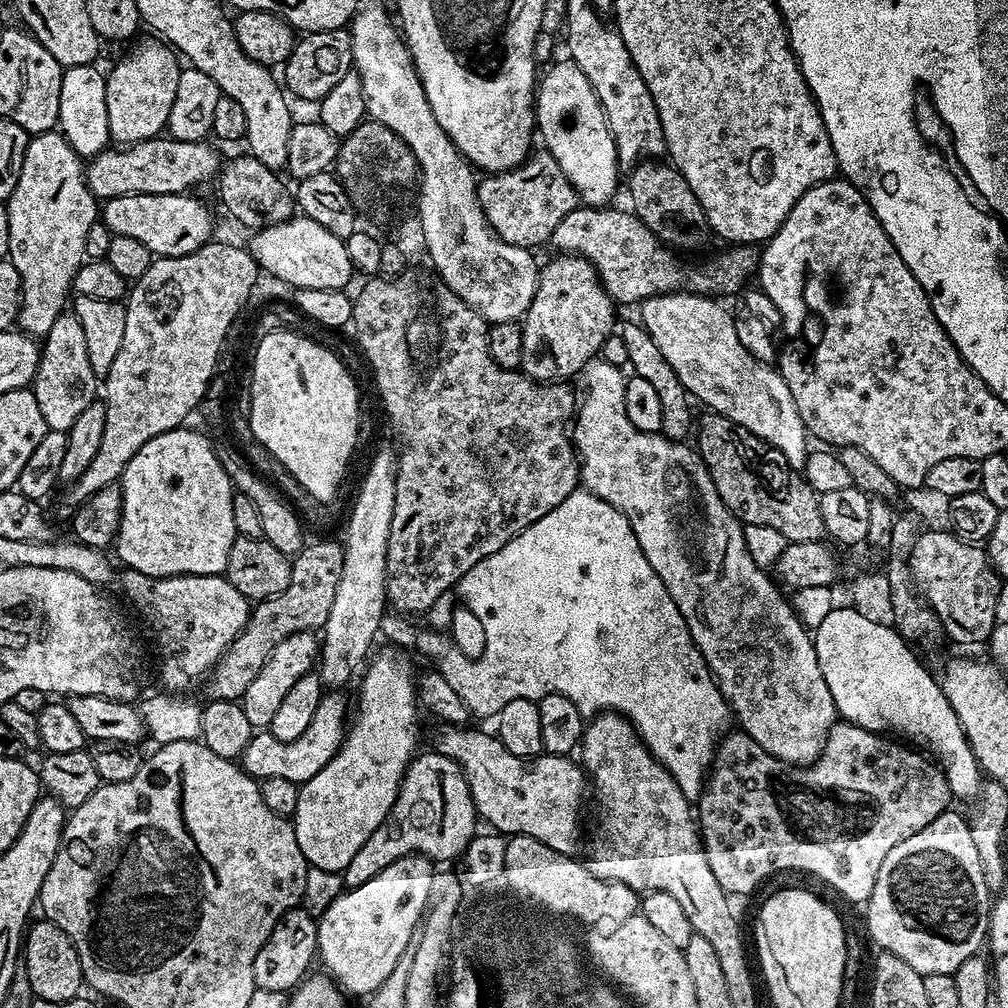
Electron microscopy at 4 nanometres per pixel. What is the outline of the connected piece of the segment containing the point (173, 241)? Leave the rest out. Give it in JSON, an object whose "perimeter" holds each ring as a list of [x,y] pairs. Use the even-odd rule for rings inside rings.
{"perimeter":[[[130,194],[110,198],[102,204],[102,223],[113,236],[138,238],[138,242],[142,242],[153,257],[190,254],[213,239],[208,208],[192,196],[195,195]]]}

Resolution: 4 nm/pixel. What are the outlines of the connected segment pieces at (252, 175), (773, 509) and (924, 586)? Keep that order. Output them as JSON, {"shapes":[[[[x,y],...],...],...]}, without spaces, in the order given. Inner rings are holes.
{"shapes":[[[[251,154],[236,156],[225,163],[218,173],[220,200],[224,208],[248,230],[259,230],[292,219],[294,215],[294,192],[280,181],[281,173],[275,168],[262,166]]],[[[711,410],[703,414],[694,428],[695,447],[708,467],[710,478],[714,478],[722,502],[726,502],[741,524],[770,526],[770,530],[778,530],[785,541],[793,544],[821,539],[825,531],[819,495],[790,466],[786,454],[722,414]]],[[[921,531],[908,559],[912,582],[917,592],[938,614],[944,635],[956,644],[980,644],[987,641],[994,626],[994,606],[998,606],[1001,579],[988,561],[987,551],[979,544],[962,542],[951,532]]]]}

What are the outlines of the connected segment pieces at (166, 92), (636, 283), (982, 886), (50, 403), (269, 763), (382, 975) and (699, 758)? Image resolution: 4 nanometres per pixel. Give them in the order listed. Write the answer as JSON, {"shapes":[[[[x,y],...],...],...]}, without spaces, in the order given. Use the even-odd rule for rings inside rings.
{"shapes":[[[[151,39],[144,40],[141,44],[133,43],[133,48],[113,66],[112,73],[107,73],[104,82],[108,135],[120,146],[152,140],[161,135],[168,126],[170,106],[174,106],[174,94],[178,94],[181,61],[165,41]]],[[[577,206],[570,214],[566,214],[566,218],[562,218],[562,222],[558,222],[558,230],[554,230],[550,244],[561,253],[585,256],[596,267],[604,289],[617,305],[636,306],[651,296],[662,296],[669,292],[691,292],[713,298],[735,297],[749,287],[748,279],[757,275],[760,252],[751,244],[728,246],[725,252],[701,264],[687,264],[679,260],[676,257],[679,255],[659,240],[635,214],[616,207]]],[[[947,810],[934,818],[934,822],[930,822],[930,826],[918,830],[918,834],[910,834],[910,838],[906,838],[906,842],[898,842],[898,846],[894,846],[894,850],[890,850],[890,854],[886,854],[886,862],[882,862],[882,870],[878,870],[878,882],[874,882],[874,894],[866,901],[867,908],[868,932],[872,935],[873,942],[877,944],[877,949],[902,958],[902,962],[906,962],[906,966],[914,966],[914,970],[918,970],[923,977],[930,974],[955,974],[958,966],[962,966],[962,962],[966,962],[966,958],[977,955],[985,947],[988,935],[990,893],[986,878],[982,874],[982,862],[978,858],[978,849],[974,847],[971,823],[965,817],[963,820],[954,810]]],[[[65,310],[61,312],[58,318],[54,318],[54,326],[50,326],[48,335],[43,337],[42,347],[40,350],[40,362],[36,371],[36,378],[32,381],[31,390],[38,398],[38,410],[42,410],[42,418],[46,418],[46,426],[54,432],[68,432],[74,426],[74,422],[78,422],[78,414],[82,414],[82,410],[86,410],[86,406],[90,406],[92,401],[98,396],[98,377],[94,374],[94,370],[90,370],[90,357],[86,355],[86,337],[82,334],[82,322],[78,322],[78,318],[71,311]]],[[[332,690],[320,699],[318,710],[314,710],[314,718],[310,726],[306,726],[306,734],[302,738],[294,738],[294,742],[282,742],[274,738],[267,730],[257,731],[250,738],[242,757],[242,767],[249,776],[255,776],[257,781],[266,778],[290,778],[295,784],[305,784],[340,748],[346,731],[346,721],[350,716],[350,700],[344,697],[340,690]]],[[[403,856],[390,862],[386,870],[374,874],[370,882],[362,882],[362,886],[344,890],[326,906],[325,912],[316,920],[316,951],[319,963],[324,963],[323,971],[336,981],[336,987],[341,992],[349,997],[368,998],[383,986],[386,978],[390,978],[394,966],[398,966],[398,958],[402,958],[402,954],[409,951],[422,923],[422,917],[429,907],[434,891],[432,868],[433,861],[427,856]]],[[[587,490],[572,492],[562,502],[562,506],[554,506],[546,518],[538,518],[534,526],[522,530],[498,554],[490,554],[490,558],[482,558],[474,570],[470,570],[458,585],[458,593],[463,603],[474,614],[478,614],[478,622],[486,630],[486,650],[475,657],[471,662],[464,662],[460,668],[460,677],[452,680],[454,694],[462,698],[462,702],[468,707],[473,717],[488,716],[494,718],[506,706],[506,702],[514,702],[514,698],[526,698],[527,700],[540,701],[542,697],[550,694],[562,694],[578,706],[578,710],[586,718],[591,718],[601,712],[619,712],[620,715],[628,717],[636,727],[641,741],[647,746],[653,758],[672,775],[674,782],[678,784],[682,794],[689,798],[699,797],[704,791],[706,773],[714,759],[716,745],[722,734],[729,731],[730,709],[720,693],[720,687],[712,676],[712,671],[706,666],[702,654],[696,643],[690,638],[690,630],[678,610],[674,606],[674,598],[662,586],[662,578],[654,574],[654,566],[646,562],[646,554],[642,554],[642,546],[638,546],[638,538],[634,538],[634,530],[630,530],[630,522],[610,502],[598,498],[594,493]]]]}

